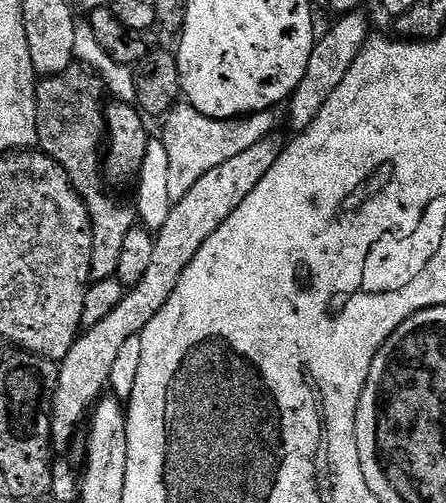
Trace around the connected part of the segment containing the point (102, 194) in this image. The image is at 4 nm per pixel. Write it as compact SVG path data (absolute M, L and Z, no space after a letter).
M73 64L58 74L42 77L37 83L37 146L42 154L51 156L51 160L64 168L85 202L91 220L93 282L117 277L127 232L131 232L131 228L139 222L136 209L132 205L124 206L108 190L110 187L103 173L103 143L107 138L103 103L106 98L105 83L92 70L80 64Z

